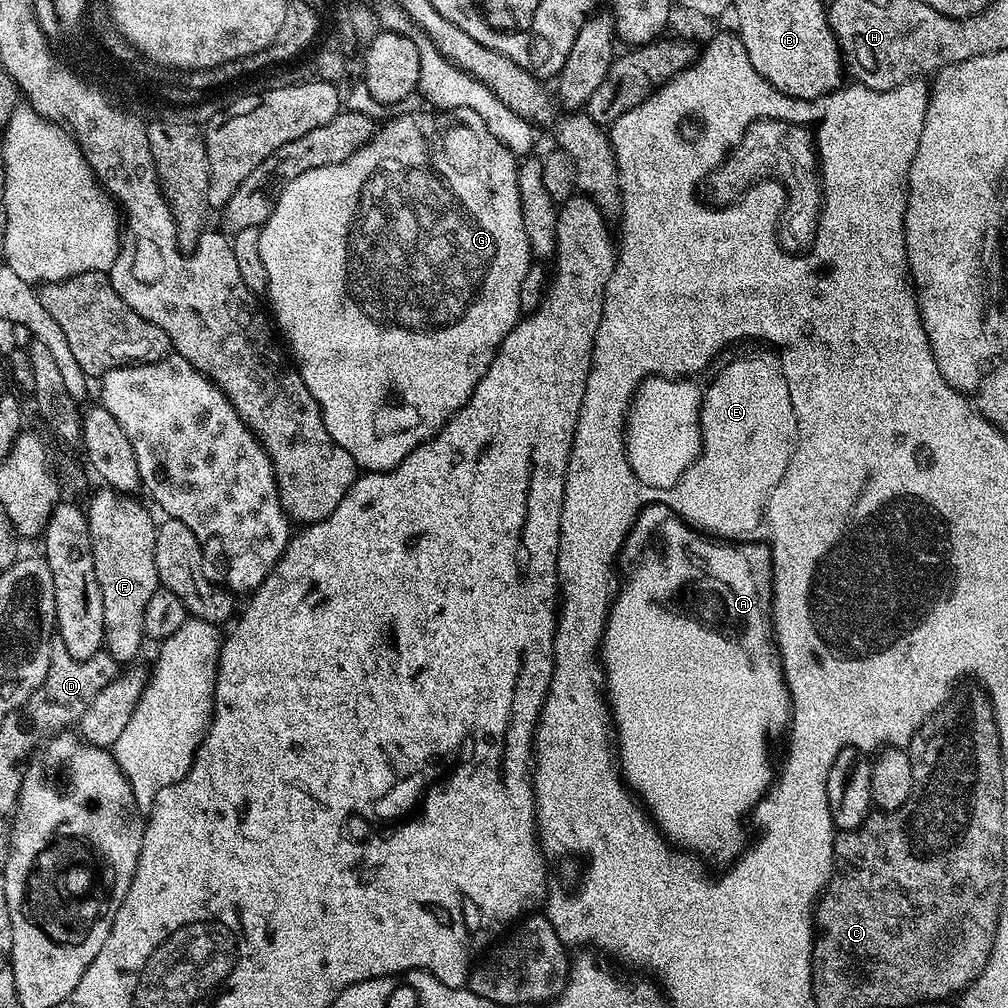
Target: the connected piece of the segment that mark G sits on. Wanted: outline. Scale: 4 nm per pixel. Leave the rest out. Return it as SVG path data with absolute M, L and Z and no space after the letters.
M449 108L447 110L424 111L428 112L404 112L401 116L394 117L385 128L383 125L368 143L363 144L354 154L350 154L350 158L346 158L346 162L338 162L334 166L318 166L314 170L306 170L306 174L298 174L298 178L294 178L294 182L287 184L282 190L282 194L276 199L274 210L268 221L260 228L260 237L258 238L258 251L262 253L262 263L266 265L266 278L268 279L266 300L269 300L267 303L270 305L271 319L274 321L282 340L282 335L284 335L284 340L288 343L289 350L287 349L287 351L294 361L296 371L300 373L302 382L306 384L306 390L310 390L310 394L316 399L317 406L320 407L322 422L330 434L330 438L334 438L334 442L338 442L338 446L342 446L342 450L346 450L346 454L350 454L350 458L354 458L357 466L369 472L388 472L391 468L398 467L419 444L424 444L431 436L435 436L444 427L444 423L472 397L478 382L486 374L486 370L490 370L490 362L494 362L496 351L502 346L506 334L510 334L513 326L522 319L518 290L522 290L522 278L526 278L526 270L534 262L532 248L528 245L526 238L526 226L522 226L522 202L518 198L518 174L516 173L517 157L513 156L506 146L502 146L502 142L498 142L498 138L494 138L494 134L490 134L486 122L482 122L482 118L478 118L478 114L474 114L474 110Z

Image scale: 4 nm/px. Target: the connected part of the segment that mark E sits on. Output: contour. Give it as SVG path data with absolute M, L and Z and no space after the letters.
M740 356L732 360L712 380L709 388L703 389L703 400L700 412L701 448L696 460L678 478L671 489L658 489L654 492L654 500L657 504L665 504L670 511L675 512L685 524L699 530L704 534L711 534L716 538L748 538L756 527L761 527L766 516L768 499L770 494L778 486L782 474L786 474L786 466L790 466L790 458L796 449L796 419L794 418L794 406L790 402L790 390L786 386L786 378L781 374L779 367L768 364L755 364L748 356Z

